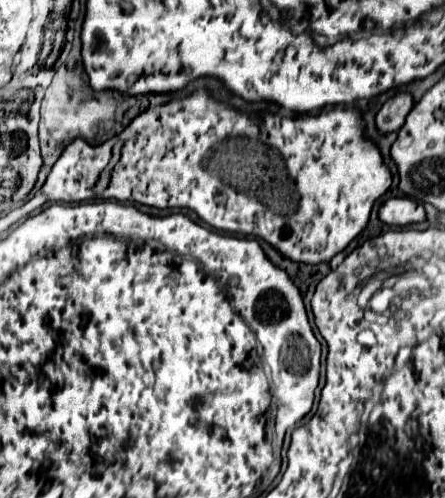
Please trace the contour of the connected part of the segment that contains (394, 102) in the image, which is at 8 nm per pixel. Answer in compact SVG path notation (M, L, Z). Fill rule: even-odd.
M398 92L396 96L392 96L390 100L384 102L384 106L380 108L378 116L376 116L376 126L382 134L388 132L396 132L402 128L408 112L412 110L414 100L408 92Z

